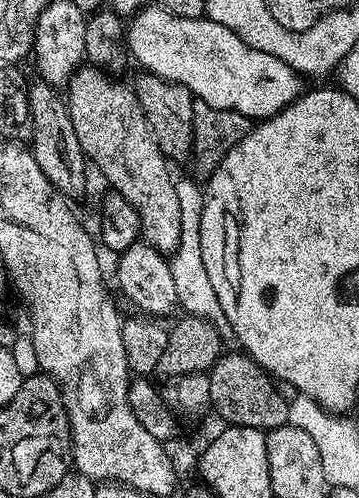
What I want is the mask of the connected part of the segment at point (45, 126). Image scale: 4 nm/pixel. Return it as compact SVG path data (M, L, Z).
M41 81L31 82L28 87L28 105L32 117L32 133L28 140L29 150L34 152L36 165L48 177L48 181L62 195L73 197L86 191L86 154L80 149L80 141L76 141L76 129L72 129L70 114L66 108L65 98L59 93L55 84Z

